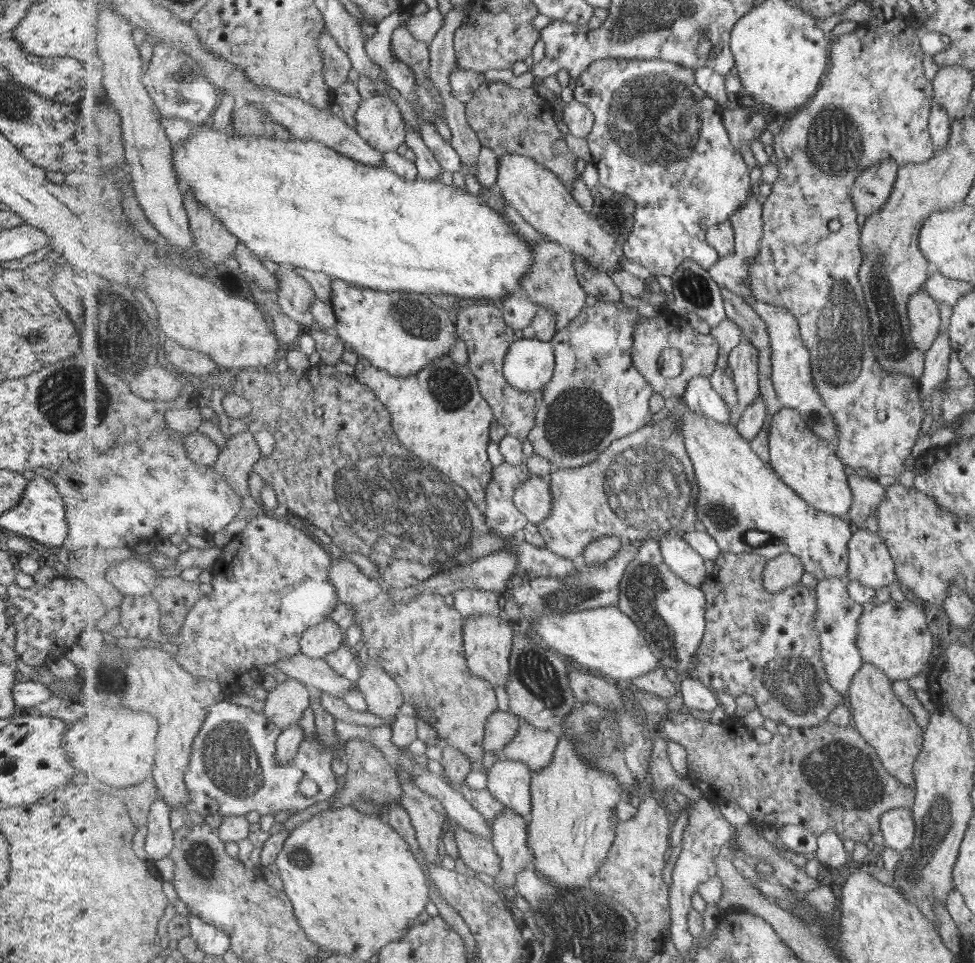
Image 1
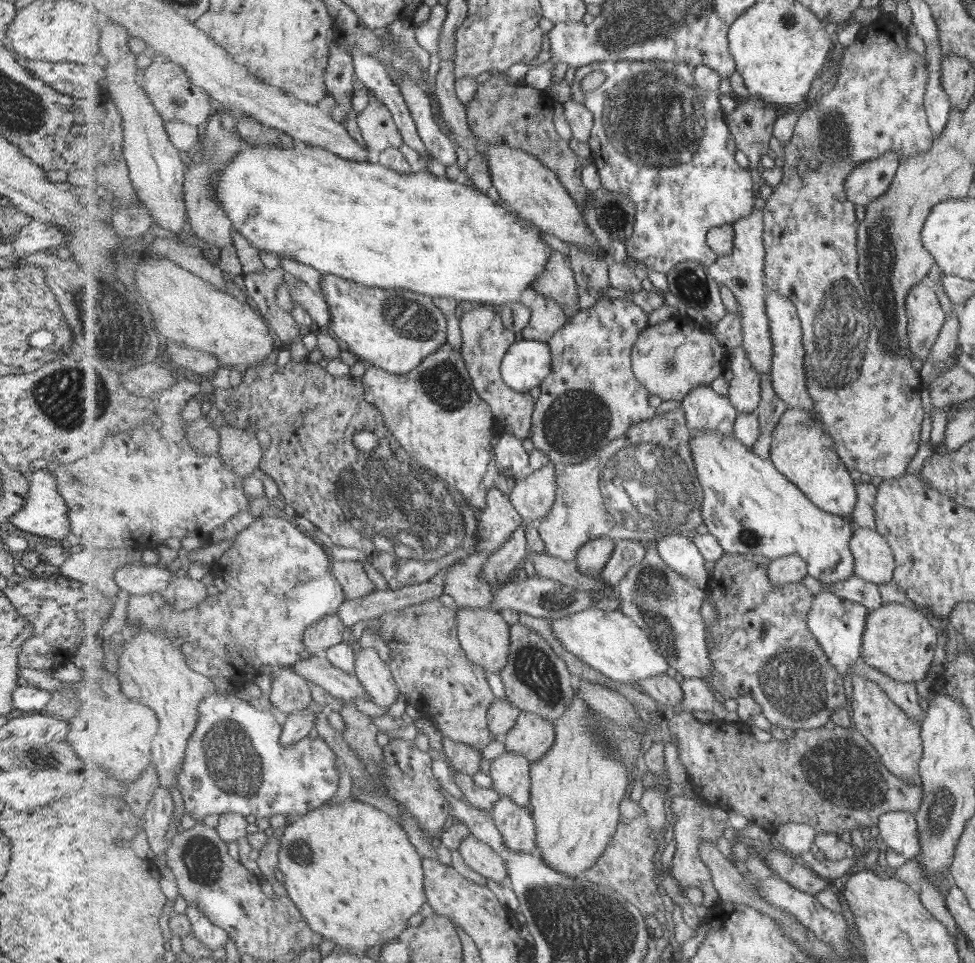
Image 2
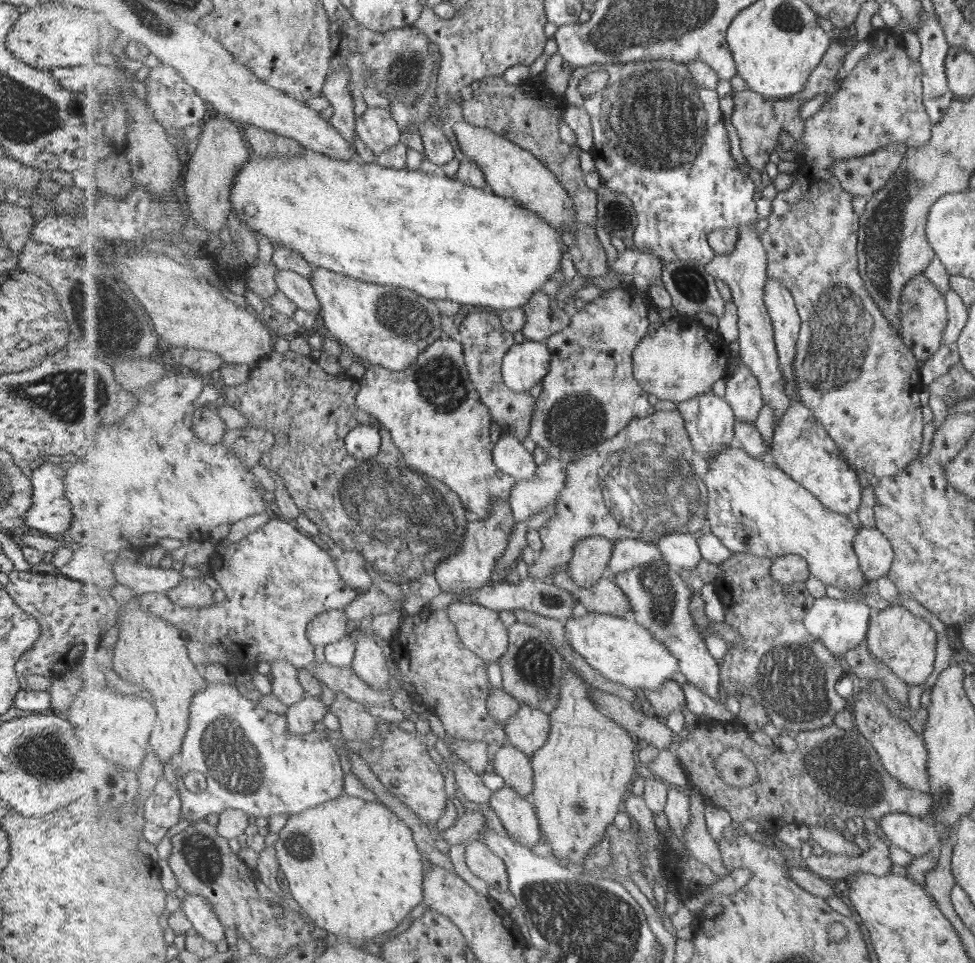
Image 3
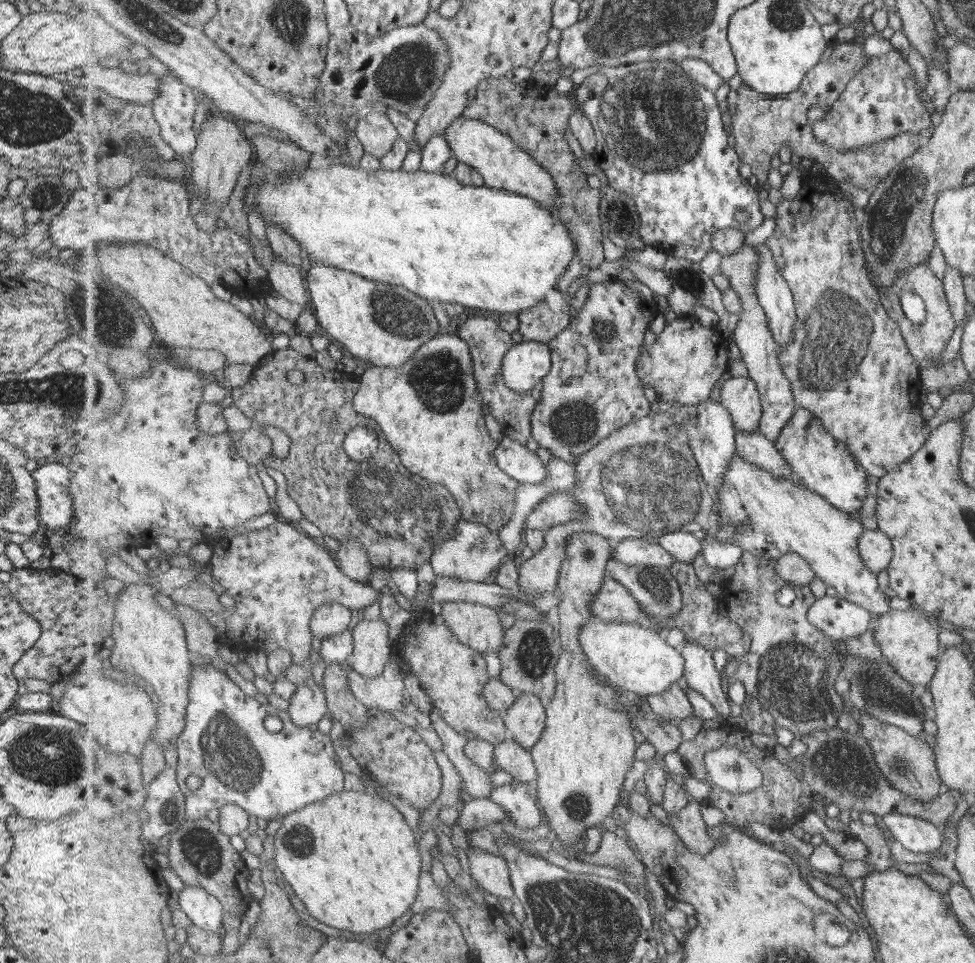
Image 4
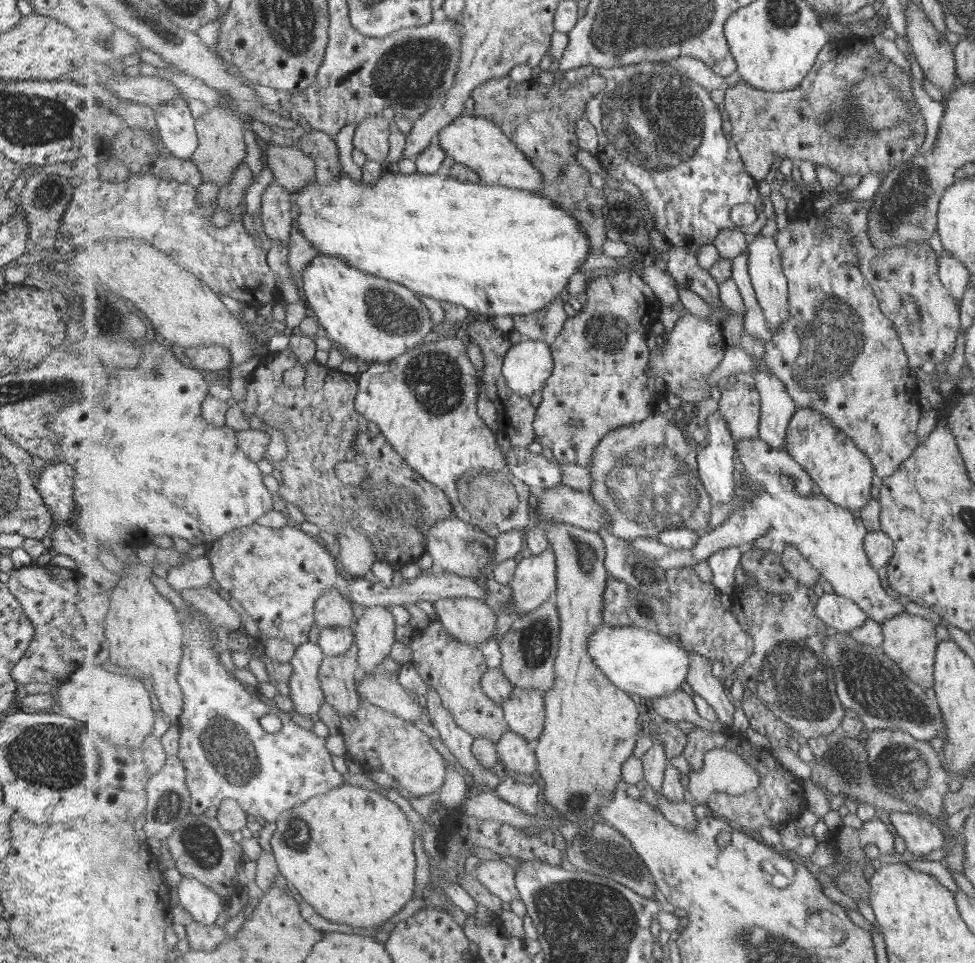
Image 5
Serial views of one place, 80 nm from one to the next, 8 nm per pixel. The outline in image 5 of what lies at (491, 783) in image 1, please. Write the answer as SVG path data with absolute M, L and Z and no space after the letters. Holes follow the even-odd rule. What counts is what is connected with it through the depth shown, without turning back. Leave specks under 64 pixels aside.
M508 731L497 744L501 770L510 770L523 776L531 776L538 770L536 747L525 736Z

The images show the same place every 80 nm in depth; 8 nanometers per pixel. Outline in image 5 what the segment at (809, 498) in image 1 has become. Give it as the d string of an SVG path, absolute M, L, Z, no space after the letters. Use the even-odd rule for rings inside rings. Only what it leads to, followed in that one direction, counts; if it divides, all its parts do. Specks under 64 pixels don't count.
M800 407L790 422L787 434L787 452L818 484L815 493L849 510L868 505L872 500L875 467L870 456L846 432L837 428L830 418L817 409Z

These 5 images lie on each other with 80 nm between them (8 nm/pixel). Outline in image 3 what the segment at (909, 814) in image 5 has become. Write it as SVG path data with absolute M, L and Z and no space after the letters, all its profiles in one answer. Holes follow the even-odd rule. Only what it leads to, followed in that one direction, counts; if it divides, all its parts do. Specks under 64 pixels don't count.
M889 813L879 824L885 838L915 857L933 853L939 844L939 832L933 824L909 813Z

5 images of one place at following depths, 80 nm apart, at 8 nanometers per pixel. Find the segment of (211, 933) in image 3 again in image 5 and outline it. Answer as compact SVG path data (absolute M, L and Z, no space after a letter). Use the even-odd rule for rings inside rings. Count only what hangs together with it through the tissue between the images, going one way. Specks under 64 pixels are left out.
M182 876L177 886L179 904L187 910L193 919L204 925L215 924L223 910L224 898L198 878Z

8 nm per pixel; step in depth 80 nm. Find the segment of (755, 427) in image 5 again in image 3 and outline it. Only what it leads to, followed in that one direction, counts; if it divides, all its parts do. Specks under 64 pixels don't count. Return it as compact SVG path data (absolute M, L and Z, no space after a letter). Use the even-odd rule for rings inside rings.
M739 350L732 354L732 359L739 362L739 368L727 383L725 397L734 408L737 421L756 422L765 405L760 380L743 363Z

